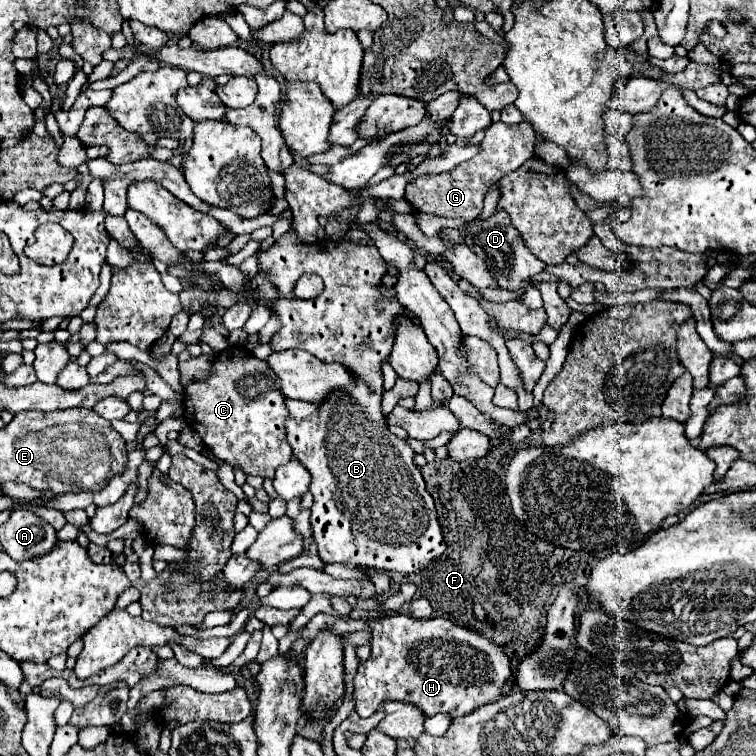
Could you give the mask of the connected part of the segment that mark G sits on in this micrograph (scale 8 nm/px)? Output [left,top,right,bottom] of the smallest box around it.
[404,122,536,222]

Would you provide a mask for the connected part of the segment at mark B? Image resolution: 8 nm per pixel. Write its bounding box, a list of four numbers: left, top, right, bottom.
[258,230,446,574]

